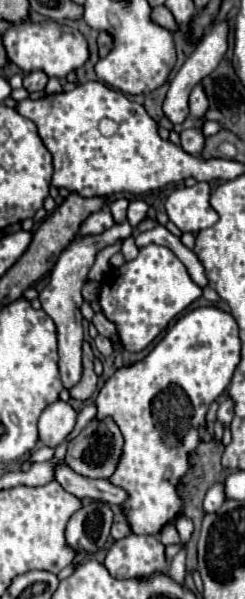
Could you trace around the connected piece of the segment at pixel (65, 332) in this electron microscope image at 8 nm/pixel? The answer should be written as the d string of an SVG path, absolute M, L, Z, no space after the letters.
M127 220L113 224L109 230L97 236L77 236L71 240L71 244L61 252L53 272L51 272L51 282L39 292L39 300L43 310L53 318L59 334L59 372L61 372L61 382L67 390L71 390L79 378L81 378L81 342L83 342L83 316L79 312L79 306L83 304L81 298L81 286L87 282L87 272L95 262L95 256L99 250L105 246L111 246L119 240L125 240L133 234L133 228Z

